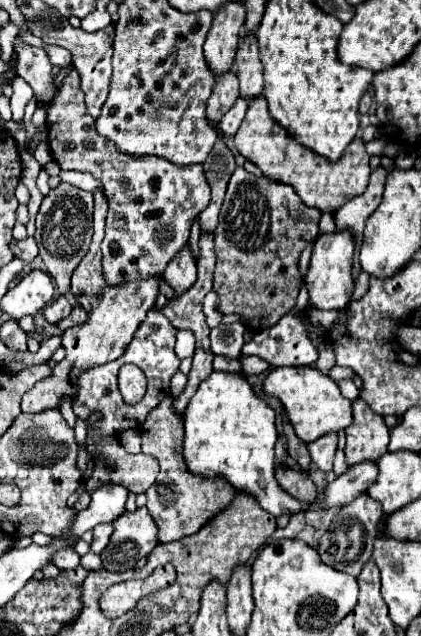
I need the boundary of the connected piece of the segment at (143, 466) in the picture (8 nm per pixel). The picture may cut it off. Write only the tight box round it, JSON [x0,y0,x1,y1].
[85,429,159,493]

